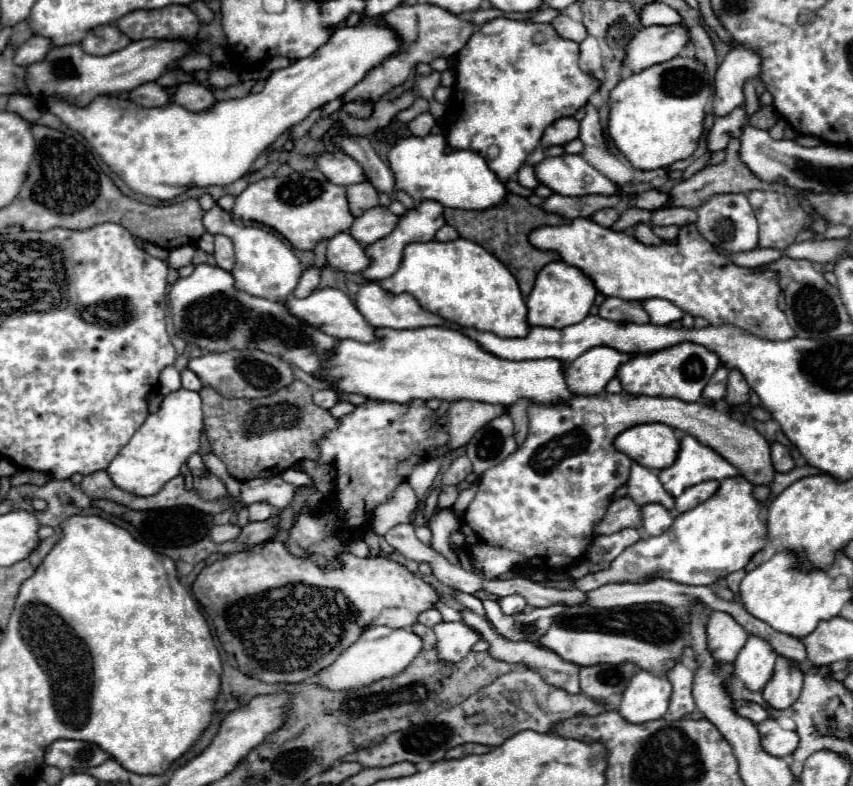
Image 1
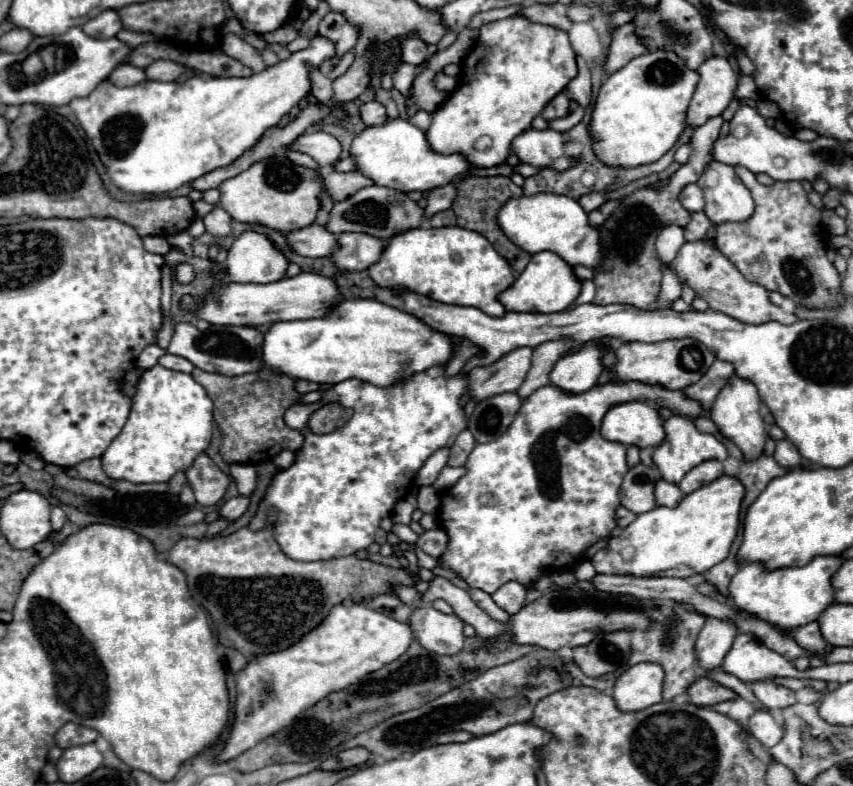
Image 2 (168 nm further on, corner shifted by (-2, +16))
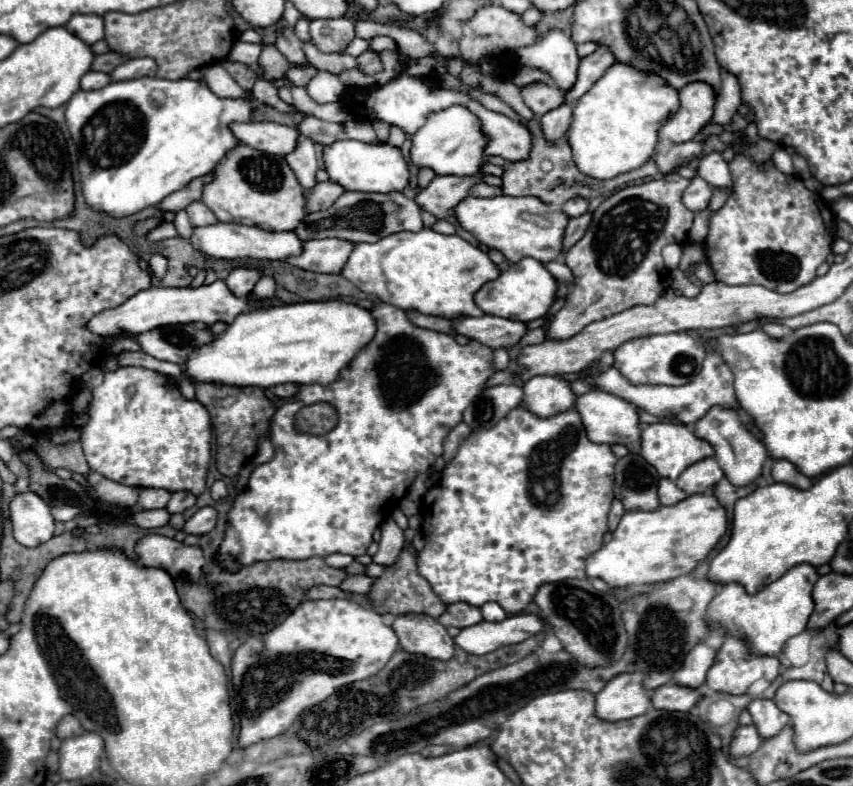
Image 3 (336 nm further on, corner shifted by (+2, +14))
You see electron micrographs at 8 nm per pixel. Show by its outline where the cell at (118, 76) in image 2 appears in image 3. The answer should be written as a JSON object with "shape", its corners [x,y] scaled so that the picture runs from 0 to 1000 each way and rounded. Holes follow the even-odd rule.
{"shape":[[[103,92],[96,99],[94,109],[96,109],[96,115],[113,115],[115,109],[127,109],[129,104],[131,104],[129,94],[122,94],[122,92]]]}

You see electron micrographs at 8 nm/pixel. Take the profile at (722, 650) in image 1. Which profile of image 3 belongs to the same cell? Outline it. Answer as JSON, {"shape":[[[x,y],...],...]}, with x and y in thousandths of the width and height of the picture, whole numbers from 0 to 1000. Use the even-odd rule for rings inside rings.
{"shape":[[[818,817],[809,827],[809,832],[804,832],[804,837],[802,837],[800,847],[792,852],[788,868],[809,873],[809,875],[821,875],[828,865],[832,847],[837,845],[837,832],[842,832],[839,824],[830,822],[828,817]]]}

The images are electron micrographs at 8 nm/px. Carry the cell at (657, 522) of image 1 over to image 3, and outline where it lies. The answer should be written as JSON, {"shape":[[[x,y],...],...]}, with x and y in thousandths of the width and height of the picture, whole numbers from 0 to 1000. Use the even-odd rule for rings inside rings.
{"shape":[[[776,608],[774,616],[771,616],[771,634],[774,634],[774,641],[776,644],[790,644],[795,639],[800,639],[807,628],[800,626],[788,611],[783,608]]]}

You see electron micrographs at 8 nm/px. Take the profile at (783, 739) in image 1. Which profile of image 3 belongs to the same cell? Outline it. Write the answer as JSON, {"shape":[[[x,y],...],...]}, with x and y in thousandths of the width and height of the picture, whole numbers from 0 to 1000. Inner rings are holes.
{"shape":[[[884,921],[877,924],[865,924],[860,931],[860,941],[856,947],[856,959],[860,964],[865,962],[877,962],[884,954],[889,954],[889,949],[893,949],[893,939],[889,939],[889,929]]]}

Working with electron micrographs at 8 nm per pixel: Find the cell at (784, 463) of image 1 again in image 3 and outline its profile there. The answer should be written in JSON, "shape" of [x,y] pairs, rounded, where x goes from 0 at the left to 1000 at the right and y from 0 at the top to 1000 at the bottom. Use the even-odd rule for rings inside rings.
{"shape":[[[907,585],[905,593],[905,608],[910,613],[921,613],[928,616],[933,621],[950,621],[952,618],[952,608],[943,606],[928,588],[924,585]]]}

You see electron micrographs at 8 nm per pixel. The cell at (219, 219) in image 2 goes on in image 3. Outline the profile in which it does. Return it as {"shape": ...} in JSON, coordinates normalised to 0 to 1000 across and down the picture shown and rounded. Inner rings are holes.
{"shape":[[[225,257],[218,265],[225,288],[249,288],[251,282],[256,282],[256,277],[251,277],[251,270],[239,260],[239,257]]]}

